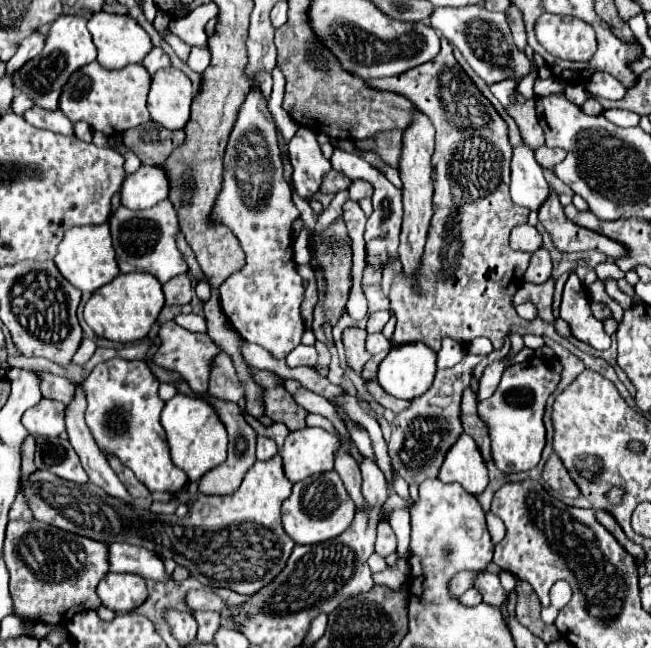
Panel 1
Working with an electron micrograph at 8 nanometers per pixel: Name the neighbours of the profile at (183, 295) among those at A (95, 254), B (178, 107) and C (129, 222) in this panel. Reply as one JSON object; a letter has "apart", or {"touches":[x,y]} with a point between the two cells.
{"A":"apart","B":"apart","C":{"touches":[174,276]}}

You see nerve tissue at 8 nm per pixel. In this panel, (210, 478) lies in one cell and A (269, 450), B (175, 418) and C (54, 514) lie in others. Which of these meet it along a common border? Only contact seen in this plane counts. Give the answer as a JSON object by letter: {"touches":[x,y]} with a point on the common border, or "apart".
{"A":{"touches":[255,447]},"B":{"touches":[226,431]},"C":{"touches":[236,490]}}

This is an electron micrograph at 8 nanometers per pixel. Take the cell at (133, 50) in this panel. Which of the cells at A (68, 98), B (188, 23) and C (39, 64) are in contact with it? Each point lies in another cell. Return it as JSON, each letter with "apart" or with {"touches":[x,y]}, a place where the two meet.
{"A":{"touches":[116,68]},"B":"apart","C":{"touches":[92,39]}}

